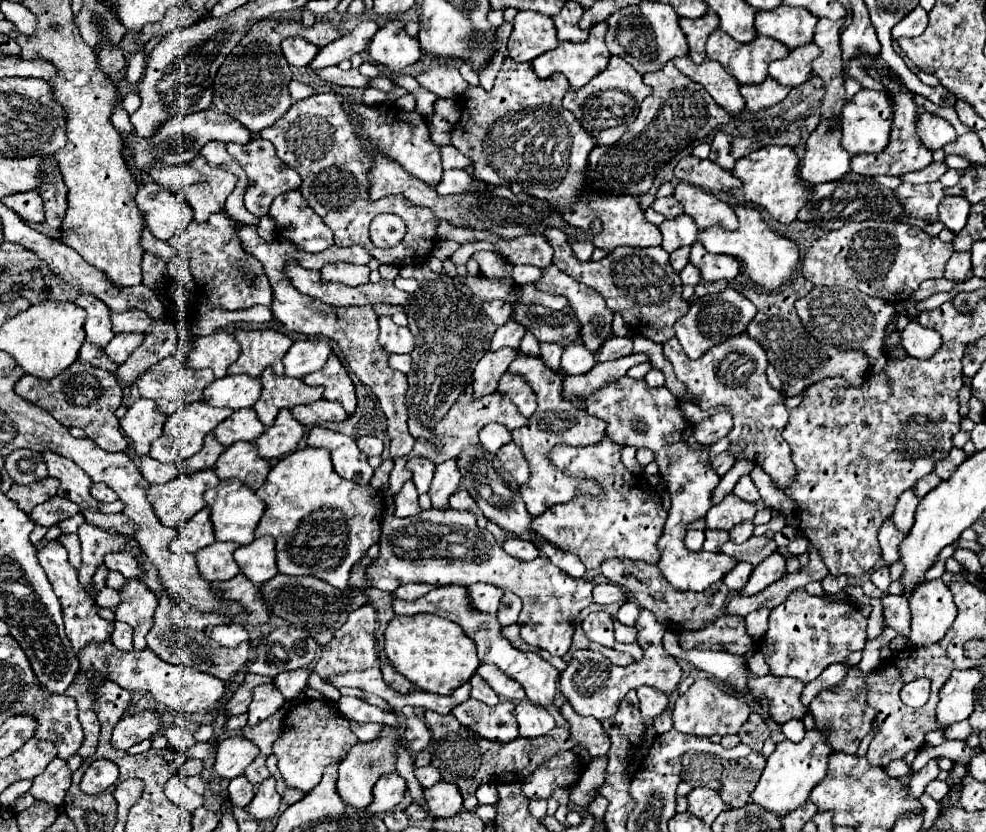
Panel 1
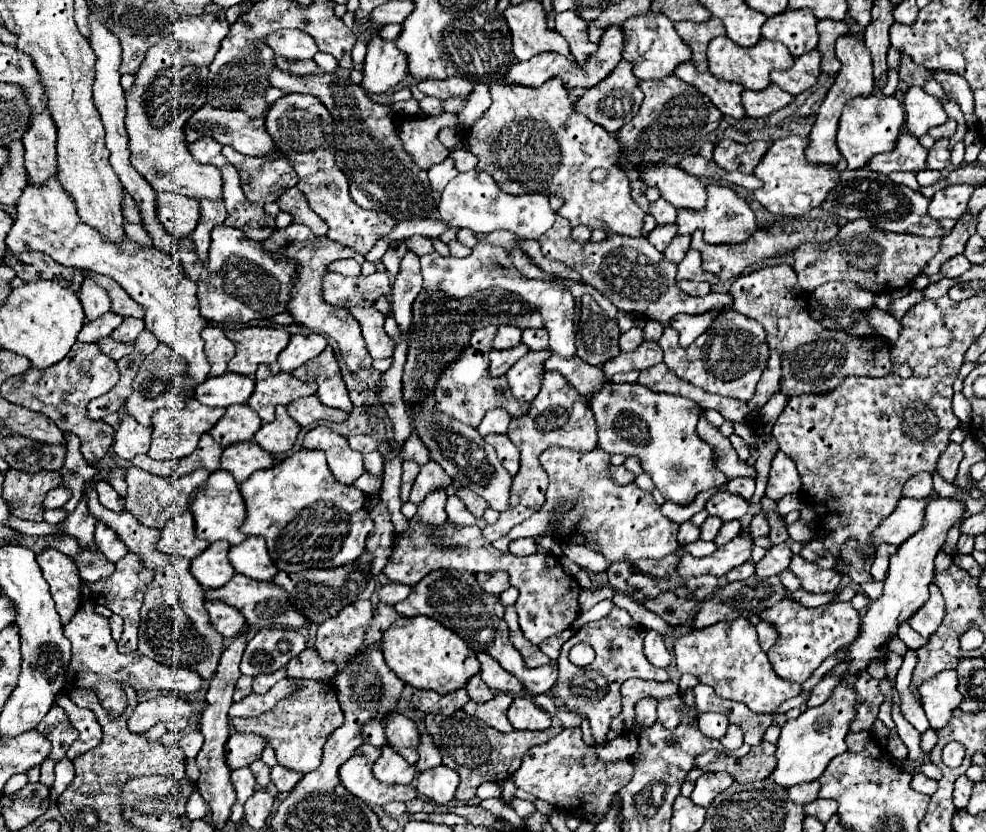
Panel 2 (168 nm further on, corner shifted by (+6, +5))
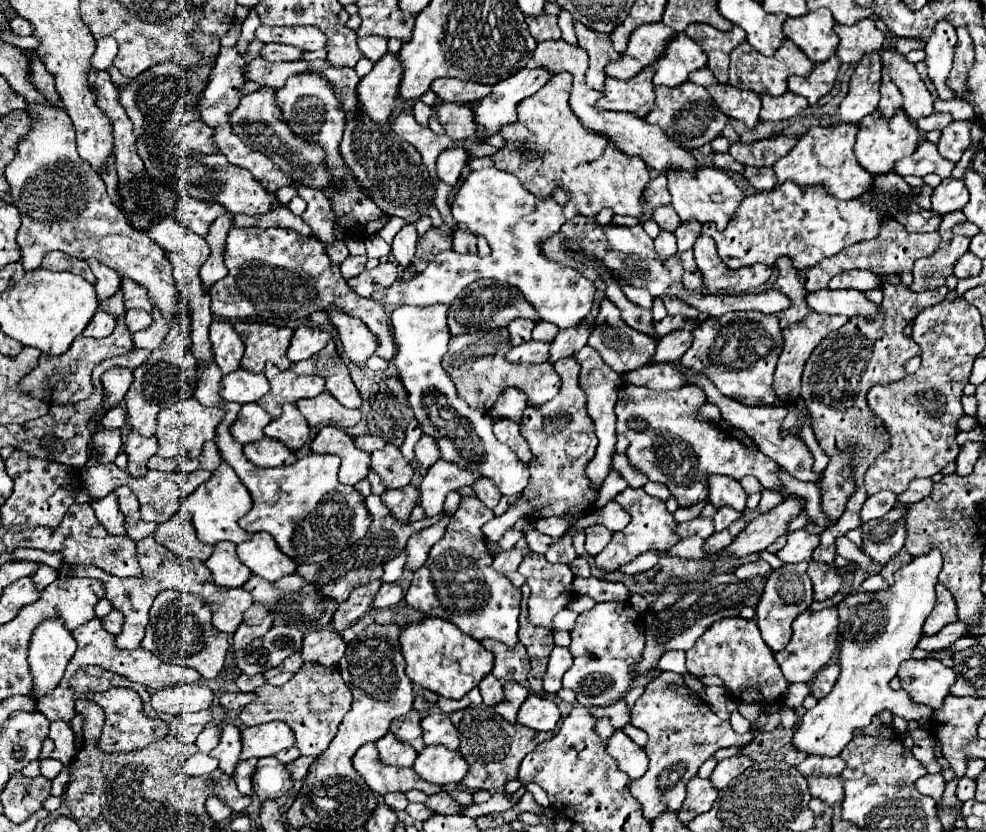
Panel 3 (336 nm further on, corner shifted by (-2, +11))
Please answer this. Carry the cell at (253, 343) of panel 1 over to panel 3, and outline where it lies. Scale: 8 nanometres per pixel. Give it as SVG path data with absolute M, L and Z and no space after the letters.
M238 321L234 323L236 333L246 345L244 357L240 361L240 367L252 373L264 371L266 361L274 363L278 369L290 369L290 359L286 357L286 351L290 347L290 339L294 331L290 327L274 327L266 323L246 323Z

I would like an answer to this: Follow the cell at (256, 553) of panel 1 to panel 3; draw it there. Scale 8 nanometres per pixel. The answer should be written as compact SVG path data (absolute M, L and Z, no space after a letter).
M254 533L250 541L240 543L238 557L252 573L266 581L276 581L296 571L296 563L278 549L274 537L268 533Z

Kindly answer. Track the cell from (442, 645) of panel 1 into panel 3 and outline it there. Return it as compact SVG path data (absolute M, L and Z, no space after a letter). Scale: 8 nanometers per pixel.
M426 617L418 623L410 623L400 633L400 647L406 659L406 675L420 687L430 689L448 699L462 699L470 689L474 689L484 675L492 671L494 657L488 653L480 641L468 637L456 625Z

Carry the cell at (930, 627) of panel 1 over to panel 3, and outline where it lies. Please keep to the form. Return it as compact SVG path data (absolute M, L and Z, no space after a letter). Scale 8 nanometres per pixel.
M938 583L936 585L936 595L938 595L938 601L934 605L934 611L928 615L928 619L924 623L924 633L926 635L934 635L944 625L956 621L956 605L954 605L952 593L944 585Z

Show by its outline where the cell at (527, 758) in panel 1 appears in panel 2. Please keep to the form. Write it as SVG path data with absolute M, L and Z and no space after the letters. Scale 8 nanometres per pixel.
M456 711L450 717L426 715L424 723L426 723L426 731L436 739L436 743L440 747L442 763L452 767L460 775L460 785L456 789L456 799L460 803L468 803L470 799L474 799L476 789L486 781L496 781L496 783L506 781L512 773L516 773L516 769L522 763L524 753L530 747L546 743L562 731L562 727L550 727L544 731L512 729L510 733L500 733L500 731L488 727L484 721L466 715L464 711Z

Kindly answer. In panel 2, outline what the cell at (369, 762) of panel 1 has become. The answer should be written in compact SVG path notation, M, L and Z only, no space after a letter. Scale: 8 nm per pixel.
M360 745L358 751L340 767L342 785L368 805L384 805L390 801L412 801L418 797L412 785L386 785L376 781L372 763L380 757L380 749L372 745Z

